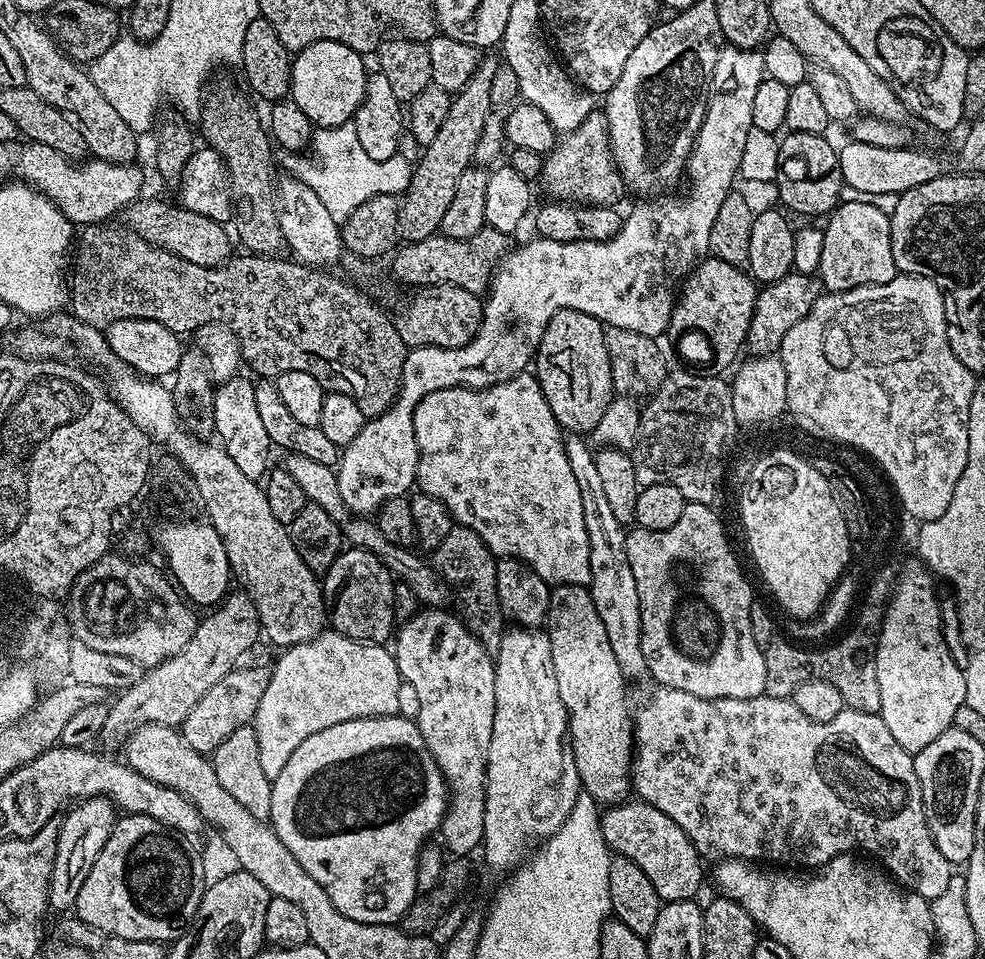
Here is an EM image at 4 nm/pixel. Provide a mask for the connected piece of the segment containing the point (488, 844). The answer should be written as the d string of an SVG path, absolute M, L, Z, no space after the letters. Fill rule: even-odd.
M512 626L505 631L500 639L500 648L494 653L494 734L490 734L490 750L488 751L488 777L484 783L484 838L482 841L482 853L484 860L496 872L507 873L517 866L525 863L529 855L528 848L535 849L547 836L552 836L565 823L569 823L572 811L576 805L576 799L582 794L580 779L578 778L578 766L572 757L572 749L568 741L568 715L566 706L562 706L562 694L558 694L558 682L554 678L554 662L550 650L550 638L547 631L534 628L522 628Z

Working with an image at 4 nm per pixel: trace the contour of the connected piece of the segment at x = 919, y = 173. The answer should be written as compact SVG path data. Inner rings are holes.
M847 141L848 144L840 146L837 156L843 183L852 186L860 192L869 194L894 193L900 195L914 186L920 186L934 178L945 175L943 160L936 154L914 150L915 147L883 149L856 141Z

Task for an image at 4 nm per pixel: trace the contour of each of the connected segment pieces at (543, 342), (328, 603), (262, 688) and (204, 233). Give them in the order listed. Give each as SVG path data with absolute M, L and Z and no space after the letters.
M558 310L550 318L534 353L534 375L542 386L542 394L554 414L554 418L570 434L590 434L606 414L606 406L614 399L614 389L610 378L610 358L606 350L605 325L590 314L578 310Z
M345 547L330 570L322 576L326 620L331 631L367 644L387 645L393 639L398 624L394 604L395 584L390 570L386 570L374 554L365 548Z
M237 666L226 674L226 678L222 678L222 682L214 682L214 686L210 686L210 690L198 698L198 704L186 715L182 735L194 750L210 754L222 742L226 742L234 730L249 727L255 721L258 702L262 702L262 694L266 694L269 669L244 667Z
M141 198L126 209L127 227L138 233L148 244L155 248L165 248L170 254L180 256L186 262L194 262L198 266L217 268L232 259L234 236L225 225L214 222L214 218L206 218L202 214L194 214L182 206L171 208L164 200L147 200Z

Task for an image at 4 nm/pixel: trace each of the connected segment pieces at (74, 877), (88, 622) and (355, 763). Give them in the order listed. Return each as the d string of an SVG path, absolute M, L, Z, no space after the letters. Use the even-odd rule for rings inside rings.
M89 796L81 799L59 821L60 837L56 843L56 857L48 883L48 903L53 909L75 909L78 890L82 890L82 882L86 882L90 866L94 866L98 854L102 854L102 846L106 846L106 838L110 838L117 819L118 809L107 796Z
M105 554L72 584L66 607L71 631L79 643L102 650L102 654L130 658L145 666L160 664L186 646L198 616L163 571L143 564L140 558L112 555Z
M404 714L395 716L375 716L374 718L358 718L350 722L338 722L338 726L329 726L326 730L318 730L311 738L306 738L290 759L286 766L282 766L282 774L272 781L272 793L270 794L270 810L268 815L270 823L276 829L278 838L286 842L286 850L302 862L302 870L326 890L330 902L346 918L354 918L354 922L366 922L367 924L396 924L408 911L408 907L416 901L418 895L415 884L415 868L418 862L419 852L430 838L435 837L440 831L440 824L444 820L444 814L448 811L450 793L440 768L434 762L422 734L418 730L415 719L404 717Z

